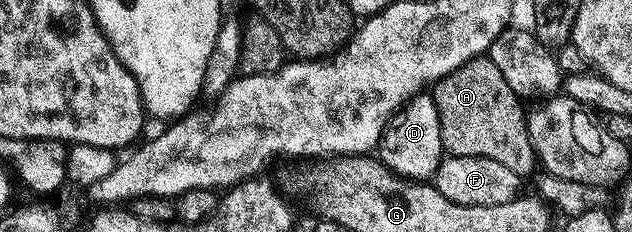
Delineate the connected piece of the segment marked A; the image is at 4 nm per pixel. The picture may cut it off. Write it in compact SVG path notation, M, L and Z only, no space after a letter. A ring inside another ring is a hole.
M488 58L469 60L451 74L447 74L442 80L436 81L432 85L431 95L439 114L441 147L448 155L491 158L503 162L511 169L518 167L518 160L521 163L522 169L520 168L520 171L522 173L531 171L533 164L535 168L533 149L526 146L525 121L523 111L521 112L522 101L504 80L503 72L499 70L499 67L495 66L495 62Z

